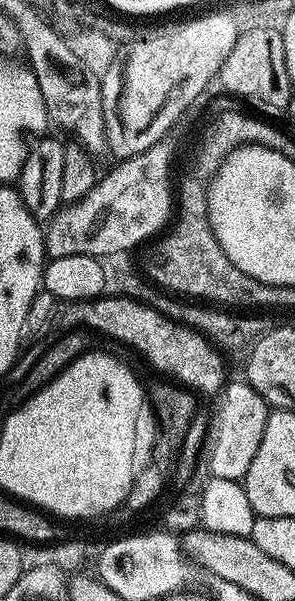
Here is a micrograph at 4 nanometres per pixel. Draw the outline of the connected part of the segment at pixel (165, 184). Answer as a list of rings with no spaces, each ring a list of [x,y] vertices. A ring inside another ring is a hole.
[[[167,135],[162,141],[156,141],[147,151],[134,157],[116,162],[117,166],[109,174],[98,176],[95,187],[87,191],[82,201],[74,201],[61,207],[44,226],[45,251],[50,258],[63,255],[91,255],[100,259],[117,251],[133,251],[149,236],[160,234],[170,224],[175,213],[175,167],[177,141],[173,135]]]

